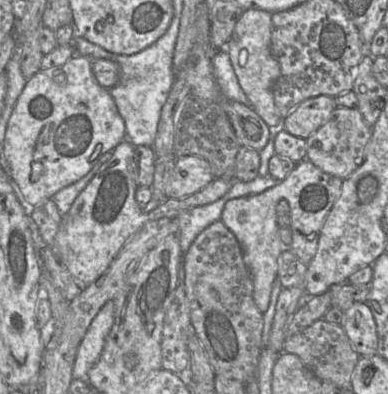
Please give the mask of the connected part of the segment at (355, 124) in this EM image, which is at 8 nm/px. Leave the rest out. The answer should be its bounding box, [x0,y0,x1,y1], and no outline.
[306,107,371,180]

